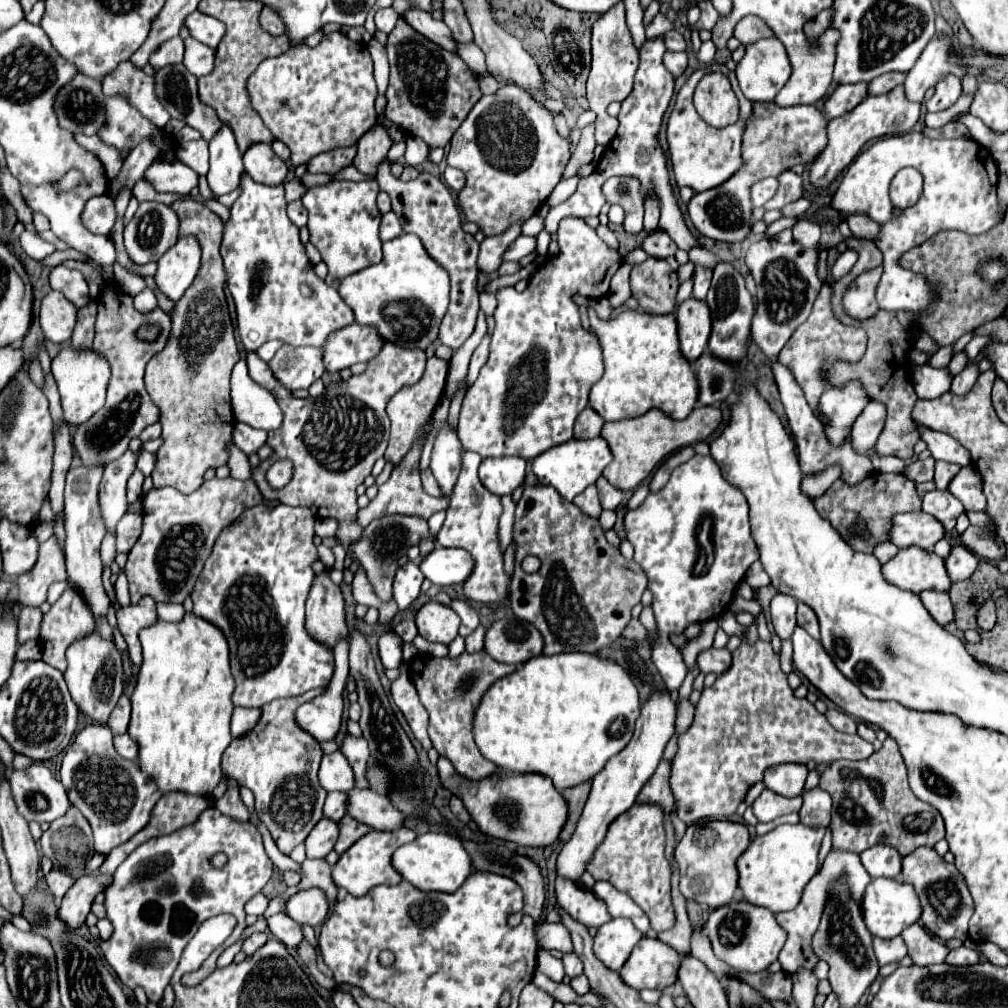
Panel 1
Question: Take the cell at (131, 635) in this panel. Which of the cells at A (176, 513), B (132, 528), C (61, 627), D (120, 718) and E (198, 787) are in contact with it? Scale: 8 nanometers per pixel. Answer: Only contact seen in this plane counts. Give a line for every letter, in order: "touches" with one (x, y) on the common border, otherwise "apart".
A: touches (143, 596)
B: apart
C: apart
D: apart
E: touches (140, 641)

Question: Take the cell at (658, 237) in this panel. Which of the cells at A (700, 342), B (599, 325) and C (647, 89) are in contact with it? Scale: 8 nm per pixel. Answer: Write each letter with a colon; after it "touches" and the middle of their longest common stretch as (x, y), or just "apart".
A: apart
B: apart
C: touches (669, 236)

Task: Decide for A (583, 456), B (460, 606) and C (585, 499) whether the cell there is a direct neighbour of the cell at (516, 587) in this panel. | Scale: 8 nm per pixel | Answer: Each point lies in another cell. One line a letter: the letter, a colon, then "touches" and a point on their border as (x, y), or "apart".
A: touches (557, 491)
B: apart
C: touches (583, 512)

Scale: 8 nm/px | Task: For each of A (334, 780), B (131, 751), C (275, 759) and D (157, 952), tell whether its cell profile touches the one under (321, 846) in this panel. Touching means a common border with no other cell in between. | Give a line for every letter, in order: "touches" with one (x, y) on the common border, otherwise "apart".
A: apart
B: apart
C: touches (312, 829)
D: apart

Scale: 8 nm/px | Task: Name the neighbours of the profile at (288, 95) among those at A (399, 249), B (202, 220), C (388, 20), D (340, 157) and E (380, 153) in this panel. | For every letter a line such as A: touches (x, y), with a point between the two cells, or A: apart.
A: apart
B: apart
C: apart
D: touches (329, 150)
E: touches (366, 131)

